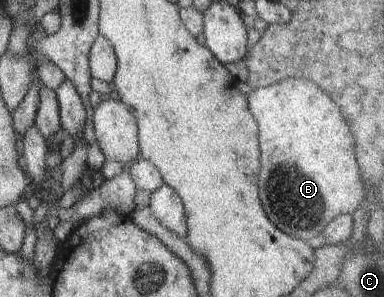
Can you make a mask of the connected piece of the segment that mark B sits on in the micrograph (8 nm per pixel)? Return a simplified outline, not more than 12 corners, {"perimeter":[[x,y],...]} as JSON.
{"perimeter":[[310,80],[247,96],[258,190],[309,242],[365,204],[356,142]]}

